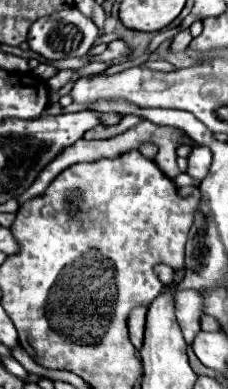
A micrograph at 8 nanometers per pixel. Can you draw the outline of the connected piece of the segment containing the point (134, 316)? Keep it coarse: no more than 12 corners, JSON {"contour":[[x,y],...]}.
{"contour":[[137,306],[128,318],[129,338],[143,345],[148,306]]}

